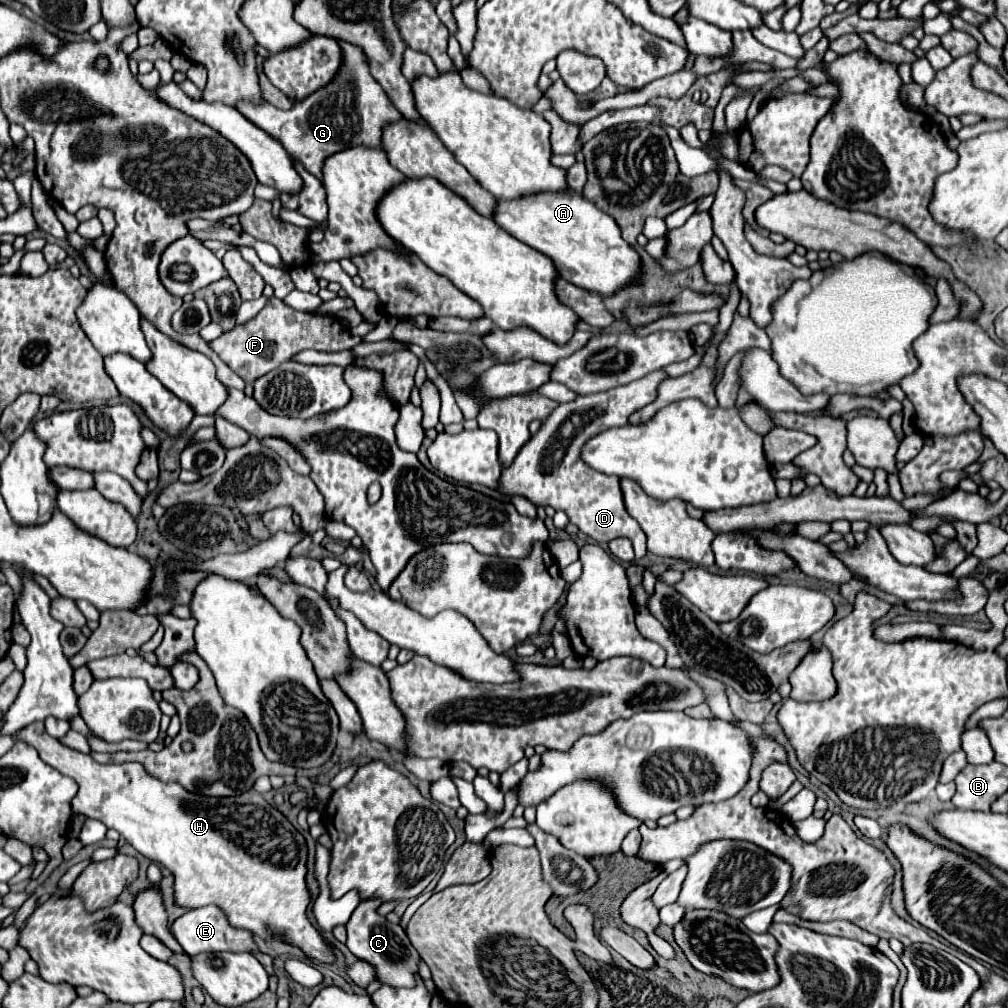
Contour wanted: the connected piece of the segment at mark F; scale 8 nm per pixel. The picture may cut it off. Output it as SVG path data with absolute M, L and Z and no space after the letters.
M271 296L267 298L265 308L247 324L235 326L233 330L225 332L221 338L211 342L211 348L223 358L223 362L239 374L245 382L253 382L259 376L275 370L281 362L291 360L295 354L313 348L321 352L337 352L337 350L351 350L357 346L361 338L351 336L351 332L337 322L335 316L329 314L309 314L309 312L297 312L289 308L283 300Z

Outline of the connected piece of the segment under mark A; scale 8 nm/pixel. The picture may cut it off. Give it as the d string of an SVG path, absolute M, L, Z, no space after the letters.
M537 192L515 200L497 200L493 222L517 240L549 256L567 282L601 296L613 296L639 274L639 254L621 238L615 220L601 212L581 192Z

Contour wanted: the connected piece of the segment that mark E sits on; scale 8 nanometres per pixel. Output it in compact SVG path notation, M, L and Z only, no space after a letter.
M213 904L205 906L205 908L189 910L181 918L177 918L175 924L173 924L173 934L175 934L177 942L181 944L181 948L189 956L195 956L195 954L201 954L201 952L249 952L249 954L259 954L259 948L253 940L253 934L249 930L233 928L227 922L225 914Z

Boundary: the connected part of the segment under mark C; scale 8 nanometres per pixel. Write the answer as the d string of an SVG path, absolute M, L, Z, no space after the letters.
M361 902L347 922L347 948L363 962L373 966L375 978L391 988L415 988L421 956L409 942L407 934L399 924L389 924L377 914L381 902Z

